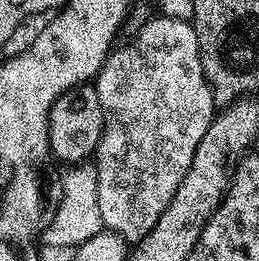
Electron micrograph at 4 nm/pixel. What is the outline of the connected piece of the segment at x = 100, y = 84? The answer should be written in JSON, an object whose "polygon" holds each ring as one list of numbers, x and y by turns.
{"polygon":[[155,16,152,22,144,21,138,30,139,35,128,46,121,47,122,45,120,45,118,48,112,49,111,53,107,55,105,64,99,69,98,78,93,82,103,109,103,135,99,141,99,148,93,155,93,165,97,172,97,208,101,208,101,220,104,227,113,231,114,234,121,235,129,244,140,242,153,228,153,224,157,224,157,220,161,220,161,212,165,212,165,208,169,208,169,200,173,200,173,196,177,192,177,184,181,184,181,180,185,180,185,172,189,172,189,164,193,164,193,152,197,152,197,144,201,144,201,136,205,136,205,132,209,132,209,124,217,113,215,93,211,91,211,85,207,82,203,71,194,25,185,18]]}

